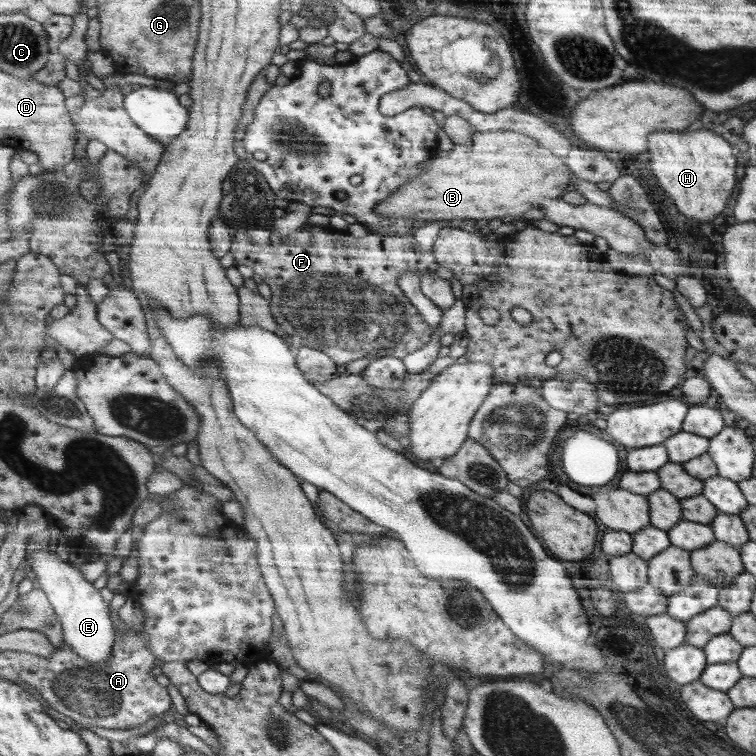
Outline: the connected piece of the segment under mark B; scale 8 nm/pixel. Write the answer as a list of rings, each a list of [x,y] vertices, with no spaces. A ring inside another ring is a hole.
[[[488,130],[478,132],[472,136],[472,144],[469,146],[455,145],[449,152],[438,153],[432,158],[430,168],[423,175],[416,176],[414,180],[409,180],[390,200],[380,202],[380,208],[375,208],[375,212],[380,216],[388,218],[408,218],[415,220],[454,220],[454,219],[474,219],[476,221],[486,218],[502,219],[507,214],[520,216],[526,210],[540,208],[544,206],[545,200],[558,199],[564,194],[564,189],[571,183],[571,170],[567,164],[559,157],[552,158],[552,154],[544,148],[540,148],[534,140],[530,140],[524,134],[518,132],[504,132],[504,130]],[[538,156],[550,156],[550,160],[544,164],[538,162]]]

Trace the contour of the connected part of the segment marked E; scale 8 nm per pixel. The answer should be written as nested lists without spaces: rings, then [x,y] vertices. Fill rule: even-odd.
[[[46,549],[28,554],[28,564],[34,570],[37,586],[44,590],[60,616],[65,631],[65,643],[91,664],[106,663],[114,652],[114,626],[110,622],[110,610],[96,590],[84,577],[81,570],[70,562],[61,560],[56,552]]]

